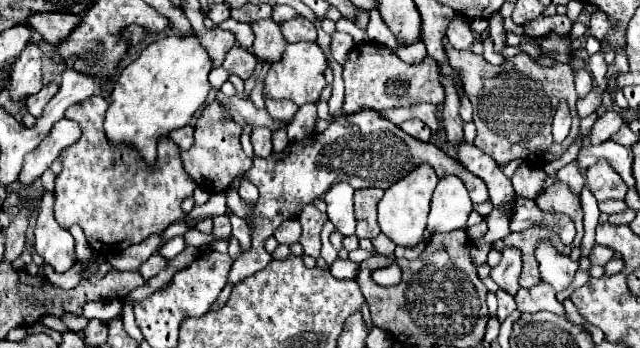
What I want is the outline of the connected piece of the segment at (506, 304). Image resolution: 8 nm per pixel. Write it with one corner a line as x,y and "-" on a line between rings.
503,290
497,292
497,300
499,300
497,318
499,318
499,322
505,322
505,318
517,308
517,306
515,306
515,300
513,300
511,294
507,294
507,292
503,292

